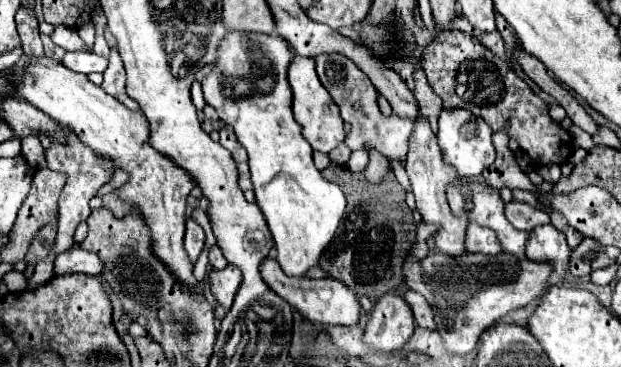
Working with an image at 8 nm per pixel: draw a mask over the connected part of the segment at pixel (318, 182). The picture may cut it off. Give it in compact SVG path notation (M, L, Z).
M226 33L218 47L216 69L202 79L202 91L204 101L218 111L222 121L234 127L238 141L248 151L256 203L272 233L274 247L278 251L276 261L280 263L286 275L304 277L308 269L318 265L324 249L334 239L336 229L346 211L346 197L334 181L324 179L322 173L314 167L312 147L302 137L302 125L292 115L292 91L286 79L290 59L292 49L282 37L262 33Z

